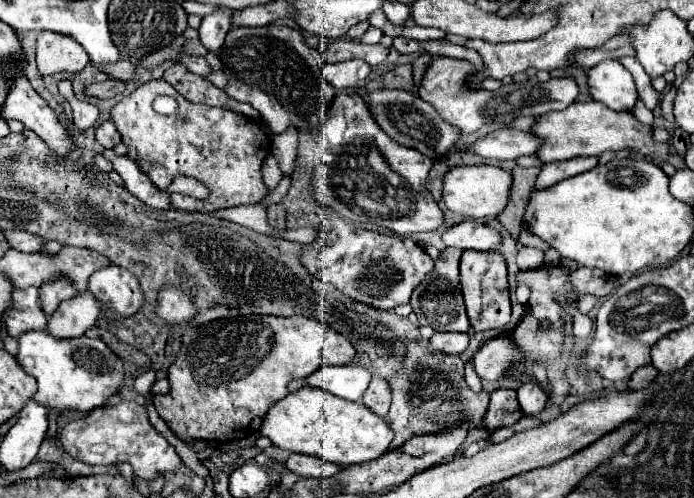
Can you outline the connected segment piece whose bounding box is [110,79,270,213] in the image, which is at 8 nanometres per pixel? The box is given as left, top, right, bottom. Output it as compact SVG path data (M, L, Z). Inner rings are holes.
M164 79L144 83L134 93L120 99L110 109L110 119L128 147L128 157L138 163L142 173L146 173L160 191L166 191L176 175L190 175L210 189L206 201L170 193L172 209L214 213L234 205L258 203L268 193L268 189L264 191L260 167L264 157L270 153L270 139L260 131L262 127L254 119L222 107L200 107L200 103L188 103L188 99L180 99ZM158 95L174 97L178 101L178 113L170 117L158 115L152 109L152 101Z

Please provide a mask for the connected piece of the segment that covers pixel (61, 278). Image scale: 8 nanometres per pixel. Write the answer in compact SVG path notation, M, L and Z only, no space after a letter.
M58 275L40 287L40 303L46 315L52 315L64 299L72 299L78 293L74 283L66 275Z

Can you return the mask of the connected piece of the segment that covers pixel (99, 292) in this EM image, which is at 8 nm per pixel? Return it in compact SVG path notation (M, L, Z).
M110 265L92 273L88 281L88 289L114 311L116 317L134 315L142 303L144 295L138 279L124 267Z

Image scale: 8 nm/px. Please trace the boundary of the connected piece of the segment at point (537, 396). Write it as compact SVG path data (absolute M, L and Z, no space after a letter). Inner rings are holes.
M526 381L518 389L518 403L524 413L538 413L546 405L546 393L536 381Z

